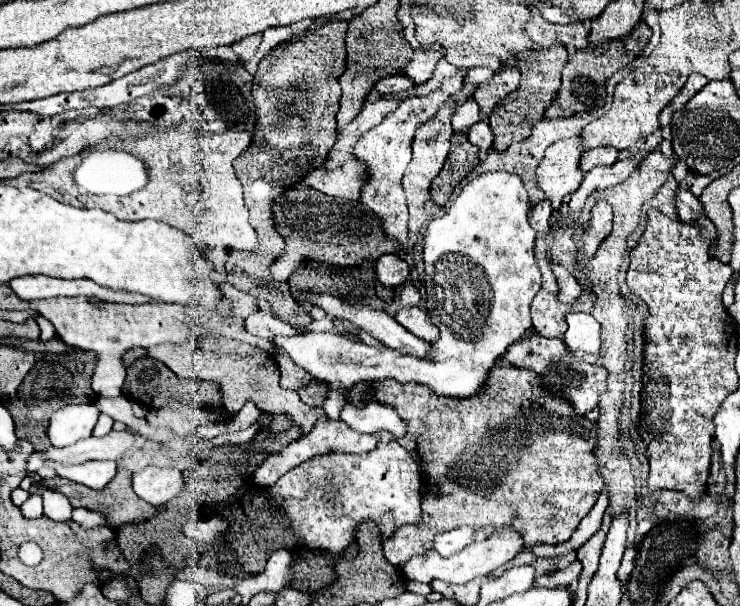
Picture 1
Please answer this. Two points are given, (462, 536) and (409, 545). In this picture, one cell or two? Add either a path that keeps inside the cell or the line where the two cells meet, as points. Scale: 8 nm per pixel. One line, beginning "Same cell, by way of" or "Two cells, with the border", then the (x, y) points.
Two cells, with the border (433, 550), (433, 540), (439, 534), (447, 533), (448, 531), (452, 531), (452, 529), (461, 526), (475, 526), (477, 530)

